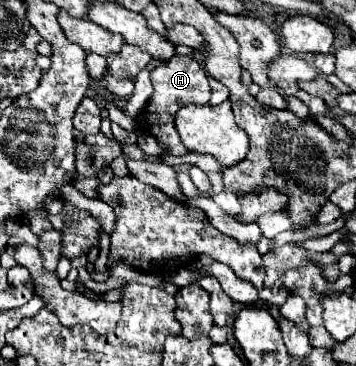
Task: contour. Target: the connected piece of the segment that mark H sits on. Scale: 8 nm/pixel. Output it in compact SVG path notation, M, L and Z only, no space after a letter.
M173 56L171 60L155 66L151 70L151 82L153 82L153 94L147 100L143 112L139 114L139 130L145 130L151 134L159 144L165 146L165 154L171 156L183 156L189 154L187 148L183 148L183 142L179 140L179 134L175 132L175 112L187 104L207 104L211 90L209 90L209 76L203 72L203 66L189 58L189 56Z

